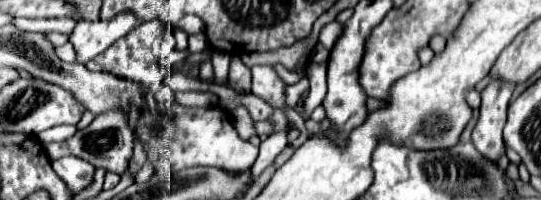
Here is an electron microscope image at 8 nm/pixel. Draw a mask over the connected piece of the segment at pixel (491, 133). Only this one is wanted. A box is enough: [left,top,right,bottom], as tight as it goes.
[471,80,515,162]

